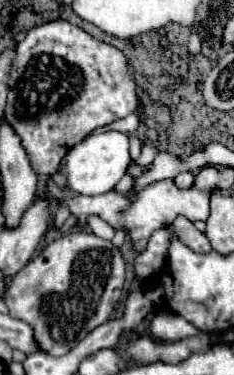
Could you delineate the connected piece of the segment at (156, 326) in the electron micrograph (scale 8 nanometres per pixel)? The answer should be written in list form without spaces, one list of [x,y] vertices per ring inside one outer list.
[[[158,313],[150,323],[150,335],[158,341],[180,341],[202,333],[190,321],[172,313]]]

